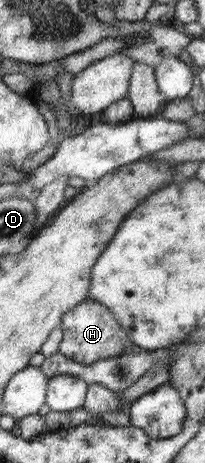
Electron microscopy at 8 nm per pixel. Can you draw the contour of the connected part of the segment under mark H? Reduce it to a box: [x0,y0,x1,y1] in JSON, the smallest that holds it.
[58,298,136,365]

